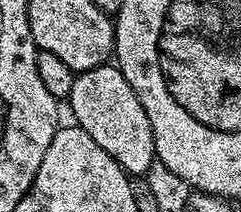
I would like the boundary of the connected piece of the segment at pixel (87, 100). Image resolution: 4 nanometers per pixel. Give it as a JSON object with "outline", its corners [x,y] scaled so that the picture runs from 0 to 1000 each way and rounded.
{"outline":[[[427,302],[336,335],[299,396],[282,495],[307,533],[315,590],[365,623],[365,642],[448,717],[448,736],[477,745],[527,825],[589,821],[622,778],[643,778],[639,646],[614,528],[598,528],[548,396],[531,396],[485,307]]]}

